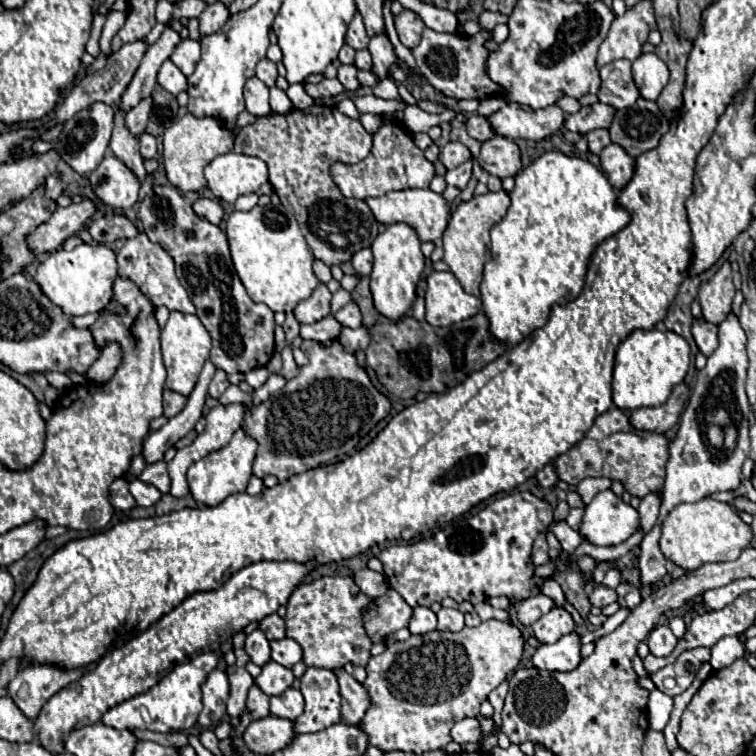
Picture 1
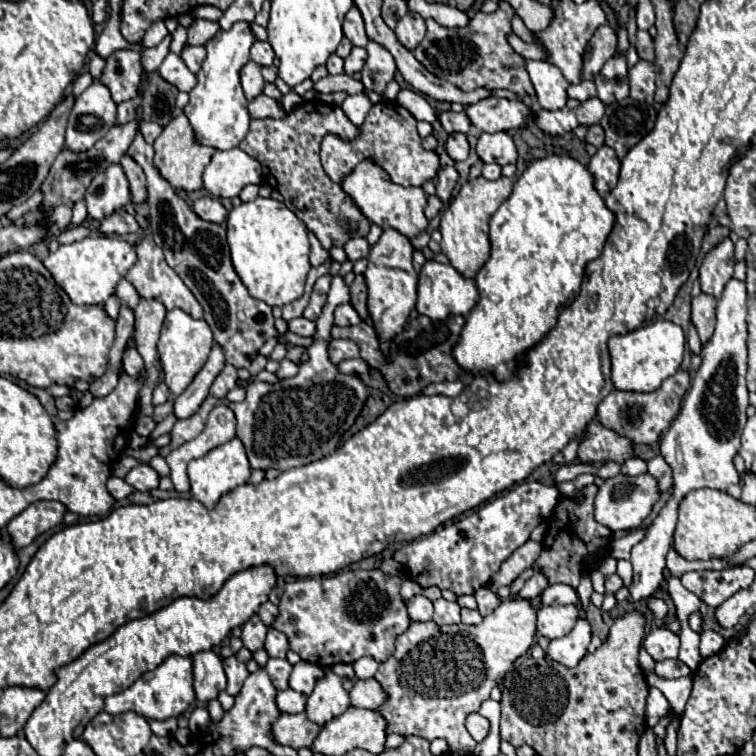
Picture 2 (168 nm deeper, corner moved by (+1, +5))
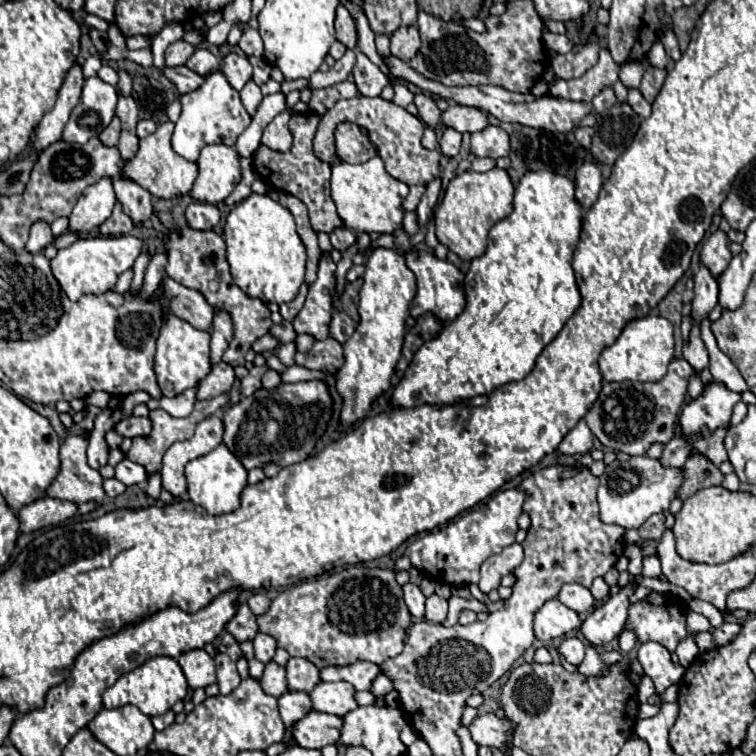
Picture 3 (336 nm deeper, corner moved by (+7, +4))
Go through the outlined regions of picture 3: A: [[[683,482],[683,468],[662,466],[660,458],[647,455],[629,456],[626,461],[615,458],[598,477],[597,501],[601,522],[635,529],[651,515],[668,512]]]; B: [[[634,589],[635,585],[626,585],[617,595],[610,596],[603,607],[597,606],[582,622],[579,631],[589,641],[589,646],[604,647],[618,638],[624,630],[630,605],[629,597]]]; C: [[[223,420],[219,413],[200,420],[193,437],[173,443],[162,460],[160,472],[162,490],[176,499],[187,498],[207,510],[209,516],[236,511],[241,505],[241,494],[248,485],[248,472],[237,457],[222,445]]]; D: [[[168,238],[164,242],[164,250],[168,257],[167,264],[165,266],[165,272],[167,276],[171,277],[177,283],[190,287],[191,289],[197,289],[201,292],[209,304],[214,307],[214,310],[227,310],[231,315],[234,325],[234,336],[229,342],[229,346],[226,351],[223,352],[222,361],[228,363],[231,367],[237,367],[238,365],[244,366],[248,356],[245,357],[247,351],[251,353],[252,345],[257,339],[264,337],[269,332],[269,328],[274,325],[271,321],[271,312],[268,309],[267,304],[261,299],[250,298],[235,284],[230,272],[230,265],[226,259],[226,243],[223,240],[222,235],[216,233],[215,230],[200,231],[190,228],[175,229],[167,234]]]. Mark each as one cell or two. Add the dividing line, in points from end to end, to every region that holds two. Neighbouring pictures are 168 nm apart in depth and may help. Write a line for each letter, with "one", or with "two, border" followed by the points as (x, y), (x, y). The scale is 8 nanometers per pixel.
A: one
B: one
C: two, border (221, 444), (193, 458), (184, 467), (186, 497)
D: one

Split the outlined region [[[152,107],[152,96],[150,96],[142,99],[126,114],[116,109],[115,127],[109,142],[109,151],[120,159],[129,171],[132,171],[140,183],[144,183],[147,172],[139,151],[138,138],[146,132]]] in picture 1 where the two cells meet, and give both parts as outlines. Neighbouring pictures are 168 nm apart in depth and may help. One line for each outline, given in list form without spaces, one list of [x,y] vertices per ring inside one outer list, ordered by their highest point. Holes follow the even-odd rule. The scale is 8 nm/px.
[[[150,96],[147,99],[142,99],[136,107],[125,114],[124,126],[128,128],[129,134],[139,138],[146,132],[152,107],[152,96]]]
[[[115,110],[115,127],[110,138],[109,151],[132,171],[138,182],[144,183],[147,172],[139,151],[138,138],[129,134],[128,128],[124,126],[124,117],[124,112]]]

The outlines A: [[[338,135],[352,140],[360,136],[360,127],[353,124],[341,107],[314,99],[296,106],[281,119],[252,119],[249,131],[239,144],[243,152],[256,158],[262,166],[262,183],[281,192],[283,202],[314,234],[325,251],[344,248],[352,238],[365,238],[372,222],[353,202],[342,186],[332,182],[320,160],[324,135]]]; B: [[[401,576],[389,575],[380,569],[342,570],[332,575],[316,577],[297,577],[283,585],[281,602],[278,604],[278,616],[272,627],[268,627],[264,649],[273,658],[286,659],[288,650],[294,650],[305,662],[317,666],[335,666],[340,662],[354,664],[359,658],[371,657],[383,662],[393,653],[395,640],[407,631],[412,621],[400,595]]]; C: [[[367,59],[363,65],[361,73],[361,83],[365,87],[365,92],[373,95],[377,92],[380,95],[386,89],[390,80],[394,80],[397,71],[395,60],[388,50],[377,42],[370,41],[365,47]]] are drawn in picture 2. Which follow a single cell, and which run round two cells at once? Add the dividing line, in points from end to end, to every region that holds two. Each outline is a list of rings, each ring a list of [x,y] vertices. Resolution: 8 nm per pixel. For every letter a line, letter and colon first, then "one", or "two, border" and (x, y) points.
A: one
B: two, border (271, 627), (275, 627), (286, 637), (290, 649)
C: one

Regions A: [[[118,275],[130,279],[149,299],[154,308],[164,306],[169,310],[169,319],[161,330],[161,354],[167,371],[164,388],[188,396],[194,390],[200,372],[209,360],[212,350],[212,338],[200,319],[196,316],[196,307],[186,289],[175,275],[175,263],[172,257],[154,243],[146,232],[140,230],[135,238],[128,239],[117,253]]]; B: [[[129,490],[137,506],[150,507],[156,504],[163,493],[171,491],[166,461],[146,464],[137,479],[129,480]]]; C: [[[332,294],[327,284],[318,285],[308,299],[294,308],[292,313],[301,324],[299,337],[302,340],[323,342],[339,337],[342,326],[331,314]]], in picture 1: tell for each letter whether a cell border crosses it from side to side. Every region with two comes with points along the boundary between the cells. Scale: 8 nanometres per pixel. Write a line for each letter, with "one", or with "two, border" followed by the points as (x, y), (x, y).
A: two, border (169, 312), (171, 310), (178, 310), (194, 314)
B: two, border (137, 479), (139, 478), (149, 484), (153, 484), (162, 493)
C: two, border (330, 314), (314, 322), (301, 324)

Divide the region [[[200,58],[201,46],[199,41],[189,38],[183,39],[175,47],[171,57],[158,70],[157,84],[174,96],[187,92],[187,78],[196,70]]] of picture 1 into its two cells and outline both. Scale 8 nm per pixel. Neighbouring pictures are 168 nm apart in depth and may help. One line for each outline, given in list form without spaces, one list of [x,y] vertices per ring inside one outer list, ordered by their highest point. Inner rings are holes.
[[[189,38],[183,39],[183,41],[175,47],[171,57],[169,57],[172,63],[186,75],[186,78],[194,73],[197,63],[200,62],[200,58],[201,46],[199,41],[194,41]]]
[[[169,58],[158,70],[157,84],[174,96],[187,92],[188,89],[186,75]]]

